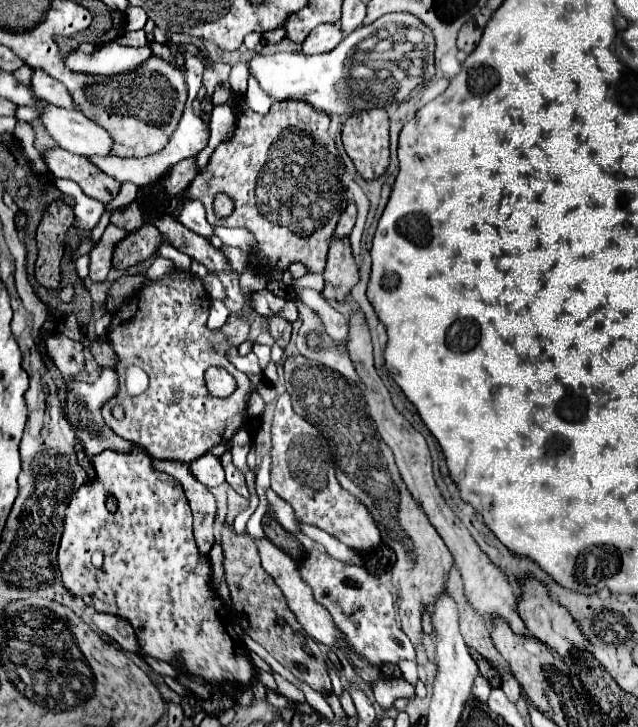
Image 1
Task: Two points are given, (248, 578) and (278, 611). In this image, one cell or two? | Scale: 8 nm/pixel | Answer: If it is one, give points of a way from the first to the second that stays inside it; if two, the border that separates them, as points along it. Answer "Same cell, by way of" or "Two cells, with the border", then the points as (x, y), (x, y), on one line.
Same cell, by way of (279, 610)

